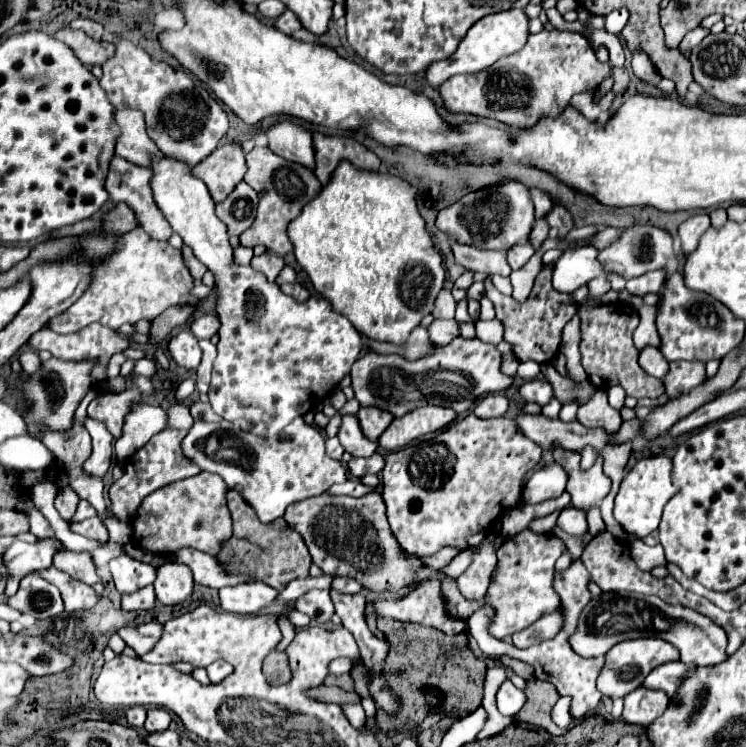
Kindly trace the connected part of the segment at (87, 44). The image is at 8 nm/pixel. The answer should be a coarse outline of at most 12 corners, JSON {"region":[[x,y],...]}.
{"region":[[59,29],[55,37],[67,43],[77,59],[103,65],[115,55],[115,45],[95,41],[75,29]]}

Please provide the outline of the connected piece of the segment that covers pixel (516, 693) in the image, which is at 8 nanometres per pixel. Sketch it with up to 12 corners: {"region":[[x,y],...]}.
{"region":[[509,679],[497,693],[497,709],[505,717],[517,715],[527,695]]}

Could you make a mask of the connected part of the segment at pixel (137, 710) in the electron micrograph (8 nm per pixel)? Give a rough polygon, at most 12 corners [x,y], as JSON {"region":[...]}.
{"region":[[129,707],[127,721],[135,729],[143,727],[145,707]]}

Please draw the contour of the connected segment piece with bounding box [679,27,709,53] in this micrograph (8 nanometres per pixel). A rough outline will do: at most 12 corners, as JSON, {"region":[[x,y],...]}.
{"region":[[701,27],[683,37],[679,51],[691,51],[709,31]]}

